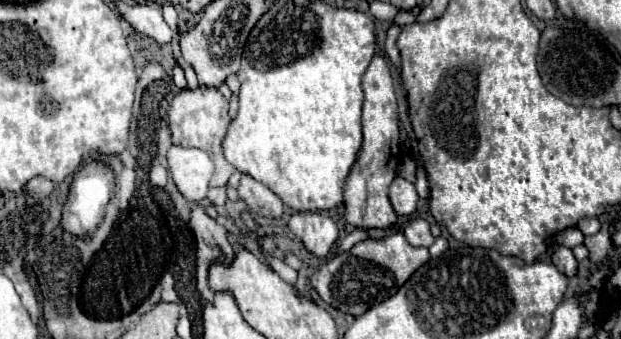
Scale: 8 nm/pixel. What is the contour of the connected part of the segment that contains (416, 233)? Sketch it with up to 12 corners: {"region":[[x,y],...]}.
{"region":[[415,218],[403,229],[415,247],[430,247],[435,238],[430,224]]}

